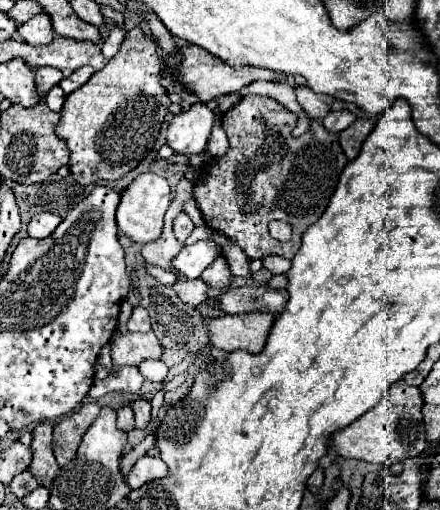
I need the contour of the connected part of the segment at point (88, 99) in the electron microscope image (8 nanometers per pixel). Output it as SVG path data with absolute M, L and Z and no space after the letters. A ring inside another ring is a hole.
M135 27L125 35L119 53L101 71L93 73L93 77L83 87L67 95L63 111L59 113L61 121L57 125L57 137L63 139L71 151L69 171L79 185L87 187L103 181L119 181L125 173L133 171L153 149L163 119L167 115L167 105L171 103L159 75L161 59L157 53L157 43L151 37L143 35L139 27Z

